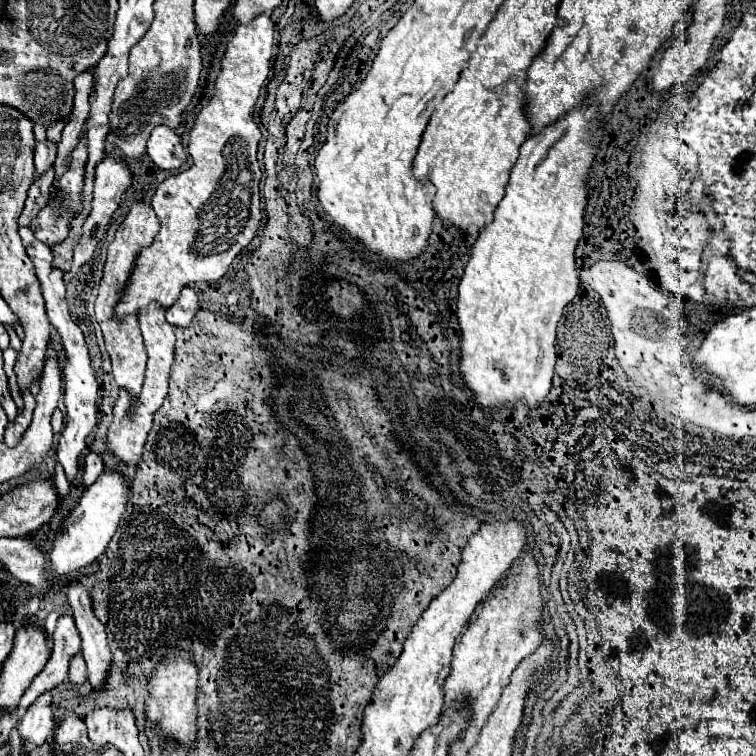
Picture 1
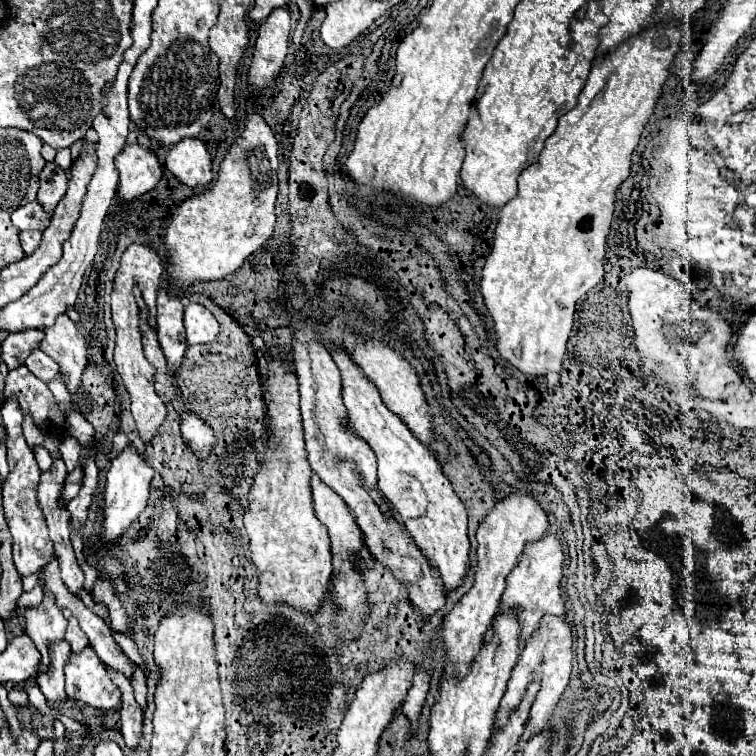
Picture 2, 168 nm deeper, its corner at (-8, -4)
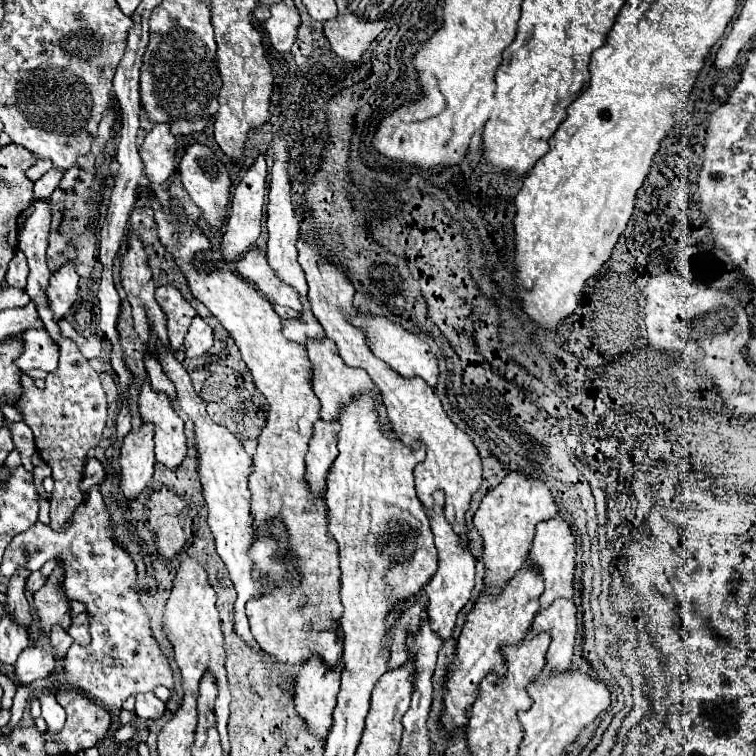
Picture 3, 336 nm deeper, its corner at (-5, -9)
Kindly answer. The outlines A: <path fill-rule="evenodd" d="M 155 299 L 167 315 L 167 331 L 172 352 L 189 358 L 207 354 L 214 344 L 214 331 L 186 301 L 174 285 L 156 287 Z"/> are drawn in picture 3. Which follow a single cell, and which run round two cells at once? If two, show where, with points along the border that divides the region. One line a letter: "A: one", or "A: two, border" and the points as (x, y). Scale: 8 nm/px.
A: two, border (197, 314), (191, 321), (184, 336), (182, 353)

